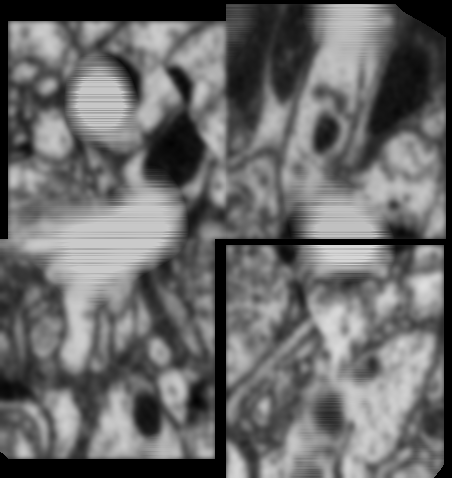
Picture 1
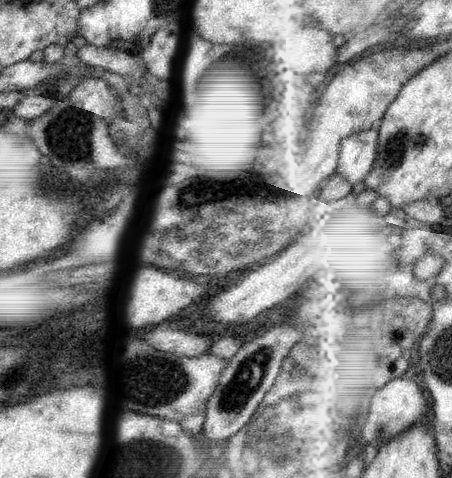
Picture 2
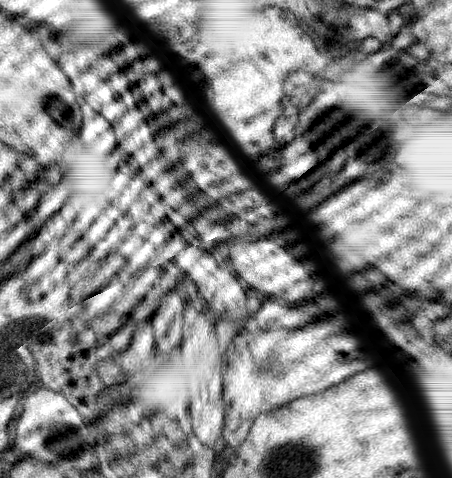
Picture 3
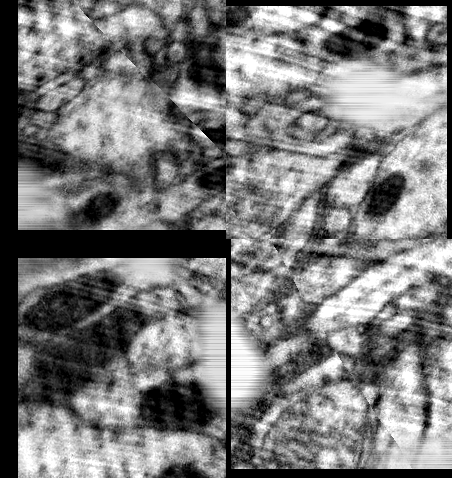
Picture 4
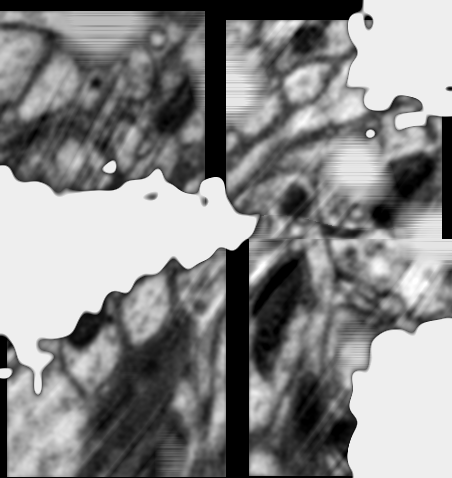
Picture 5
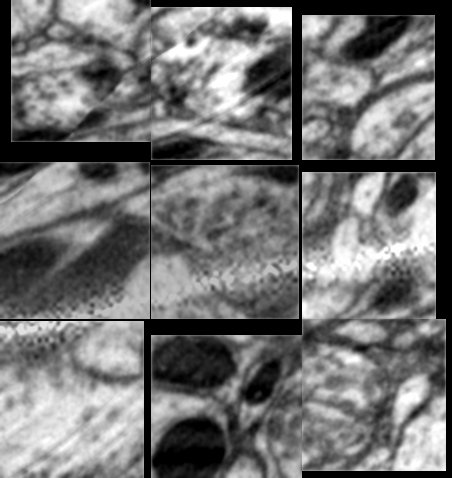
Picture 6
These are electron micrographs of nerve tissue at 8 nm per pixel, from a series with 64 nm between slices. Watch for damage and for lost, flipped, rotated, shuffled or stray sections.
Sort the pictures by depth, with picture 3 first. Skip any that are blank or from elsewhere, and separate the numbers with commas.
3, 2, 5, 6, 1, 4

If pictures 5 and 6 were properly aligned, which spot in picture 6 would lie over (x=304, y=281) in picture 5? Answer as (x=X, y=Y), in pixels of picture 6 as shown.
(x=164, y=140)

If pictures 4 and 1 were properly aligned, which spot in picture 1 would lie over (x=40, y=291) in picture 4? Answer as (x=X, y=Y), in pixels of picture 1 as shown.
(x=314, y=37)

